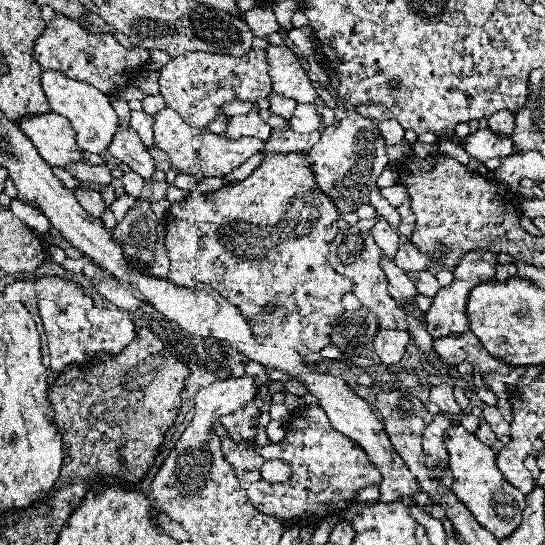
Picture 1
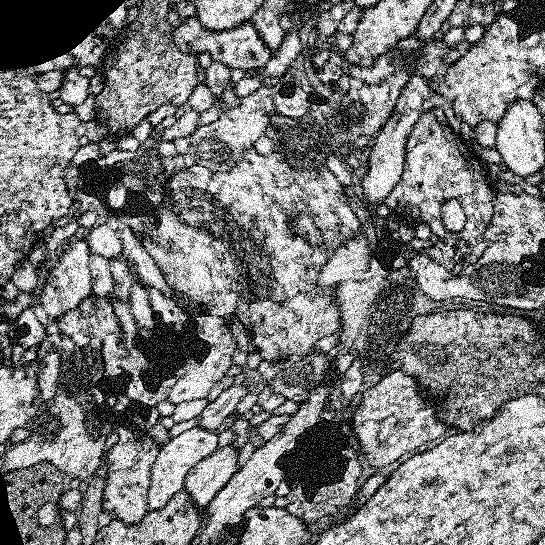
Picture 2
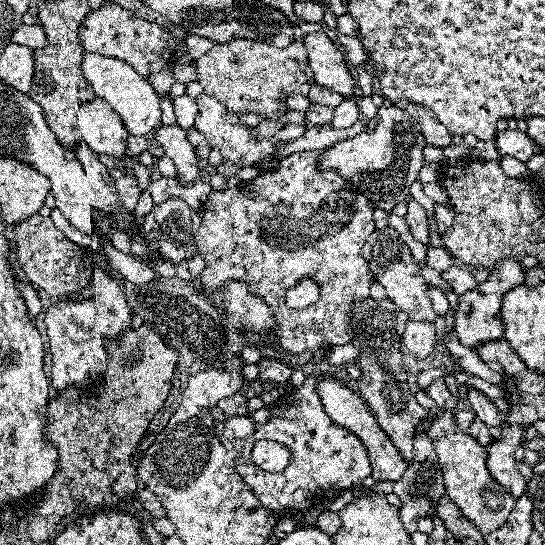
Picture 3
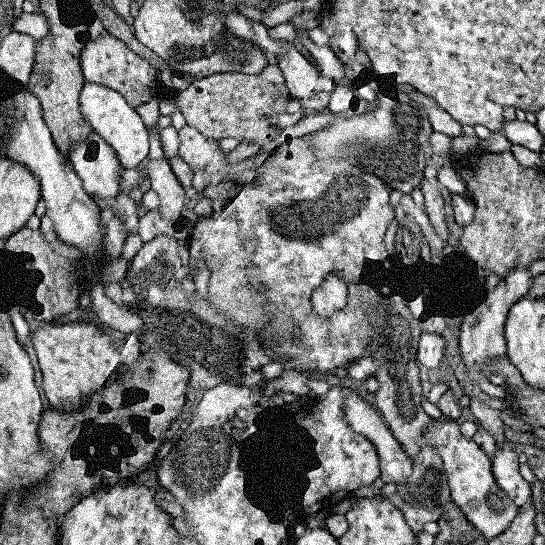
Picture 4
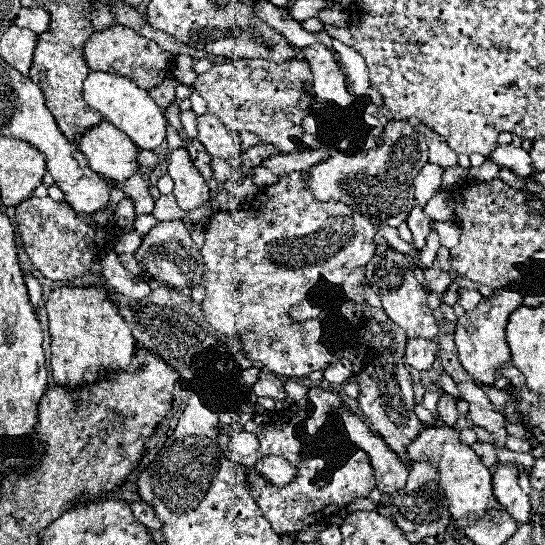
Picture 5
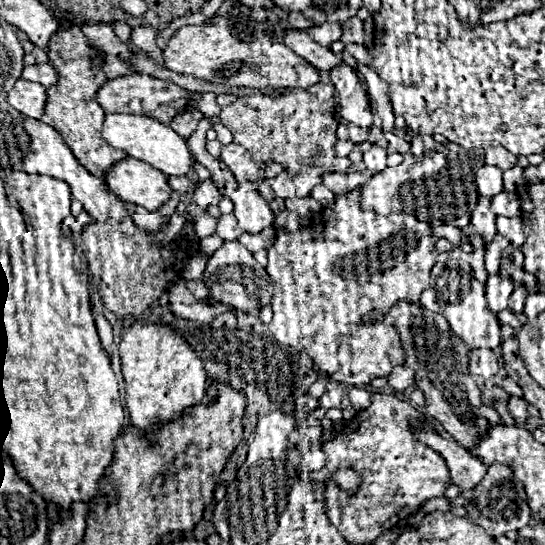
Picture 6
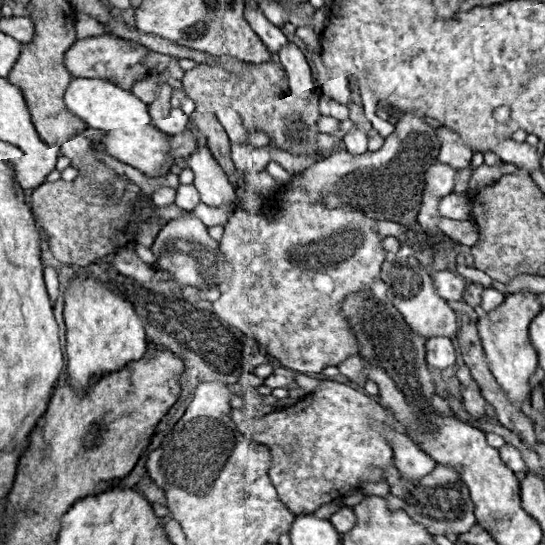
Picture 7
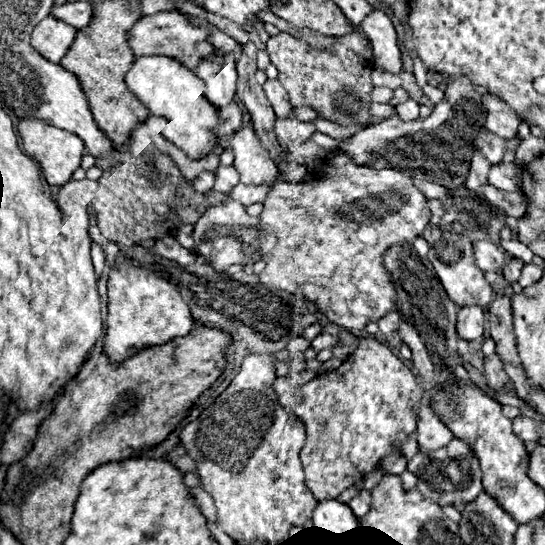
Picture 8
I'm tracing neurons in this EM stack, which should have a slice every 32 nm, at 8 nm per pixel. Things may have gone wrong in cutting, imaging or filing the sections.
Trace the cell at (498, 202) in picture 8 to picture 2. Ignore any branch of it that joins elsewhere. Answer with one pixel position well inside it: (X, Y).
(163, 111)

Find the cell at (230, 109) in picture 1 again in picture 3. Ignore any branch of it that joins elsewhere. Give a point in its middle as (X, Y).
(301, 103)

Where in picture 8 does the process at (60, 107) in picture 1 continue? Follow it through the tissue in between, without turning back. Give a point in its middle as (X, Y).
(173, 91)

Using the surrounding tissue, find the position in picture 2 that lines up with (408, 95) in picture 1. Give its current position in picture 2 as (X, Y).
(44, 157)

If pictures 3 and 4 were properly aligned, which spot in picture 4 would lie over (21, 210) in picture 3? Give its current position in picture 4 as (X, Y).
(10, 222)

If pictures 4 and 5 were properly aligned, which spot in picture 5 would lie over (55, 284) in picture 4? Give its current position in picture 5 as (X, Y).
(66, 247)

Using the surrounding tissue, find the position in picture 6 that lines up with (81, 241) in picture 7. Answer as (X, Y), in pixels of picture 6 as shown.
(133, 286)

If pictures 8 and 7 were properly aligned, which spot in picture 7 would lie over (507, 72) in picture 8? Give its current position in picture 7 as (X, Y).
(466, 104)

